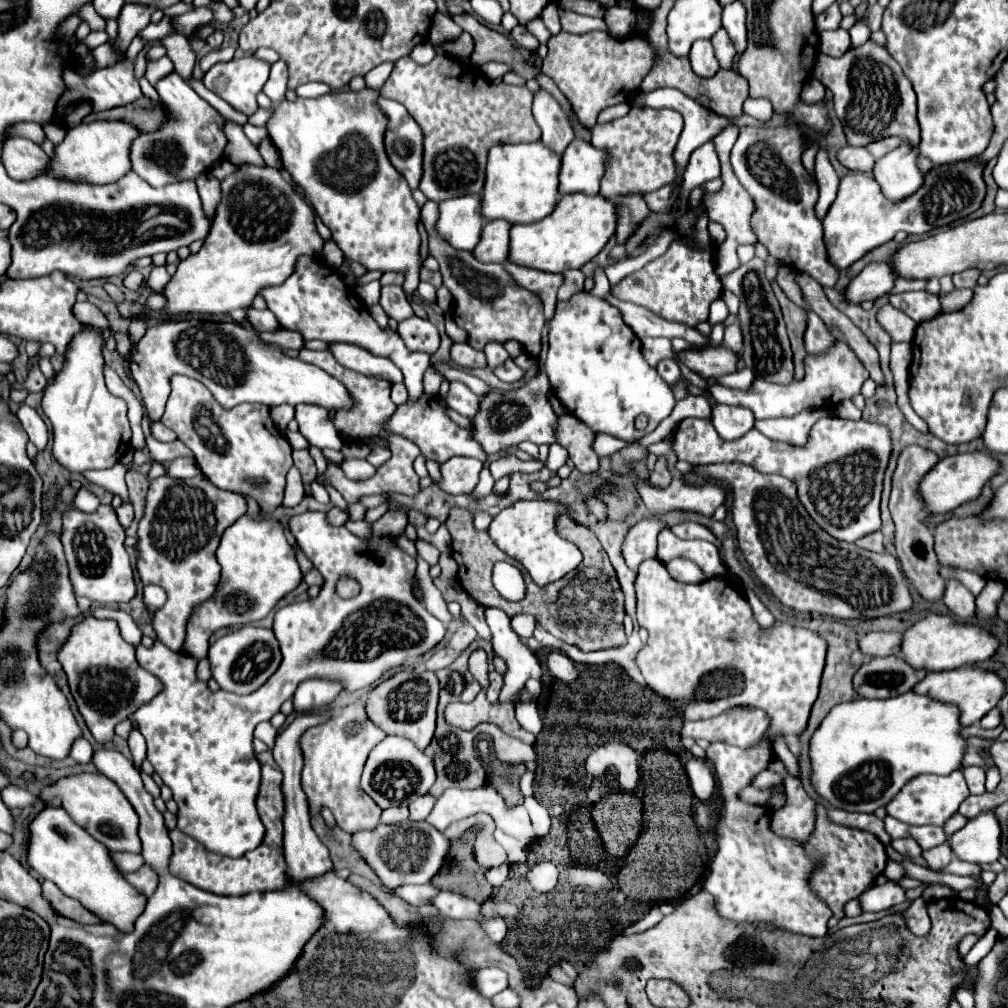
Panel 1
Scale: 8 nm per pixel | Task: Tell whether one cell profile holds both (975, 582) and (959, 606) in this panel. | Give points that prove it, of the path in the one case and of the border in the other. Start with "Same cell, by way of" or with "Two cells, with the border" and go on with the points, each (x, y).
Two cells, with the border (946, 581), (950, 578), (959, 580), (977, 597)

